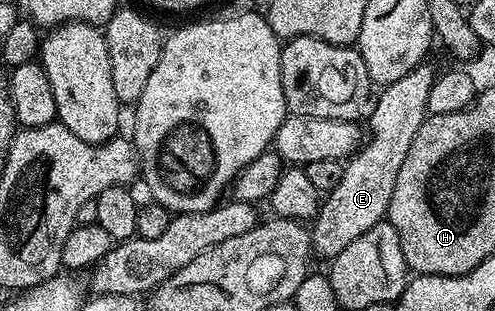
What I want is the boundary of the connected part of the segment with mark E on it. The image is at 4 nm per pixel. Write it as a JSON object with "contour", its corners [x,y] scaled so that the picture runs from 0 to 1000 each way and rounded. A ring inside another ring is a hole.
{"contour":[[[855,203],[836,215],[836,228],[812,241],[804,267],[778,273],[758,302],[741,367],[739,437],[719,489],[693,521],[695,559],[683,601],[644,650],[644,672],[628,714],[630,797],[640,830],[683,823],[715,781],[715,768],[723,768],[723,756],[739,756],[747,730],[782,701],[788,627],[796,627],[796,576],[804,576],[820,486],[828,486],[828,460],[836,460],[836,434],[844,434],[844,408],[853,408],[865,363],[869,280],[885,241],[883,225],[873,225],[867,209]]]}

